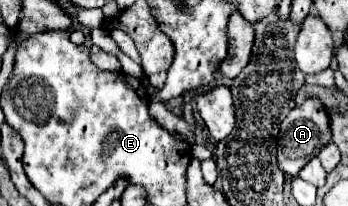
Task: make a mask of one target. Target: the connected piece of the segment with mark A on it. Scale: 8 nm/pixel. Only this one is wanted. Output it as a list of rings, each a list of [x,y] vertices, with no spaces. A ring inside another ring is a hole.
[[[308,97],[302,105],[294,107],[288,117],[282,121],[280,127],[280,139],[278,139],[278,165],[286,175],[296,177],[300,169],[314,159],[324,145],[332,143],[332,131],[330,131],[330,121],[328,121],[328,111],[324,105],[320,105],[320,99]]]

